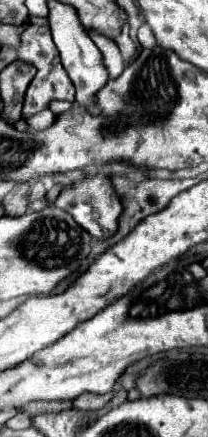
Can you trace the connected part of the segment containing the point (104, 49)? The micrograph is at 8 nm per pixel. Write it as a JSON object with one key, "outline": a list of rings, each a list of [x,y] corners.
{"outline":[[[88,32],[88,34],[90,34],[90,38],[96,42],[98,50],[102,52],[110,78],[122,74],[122,70],[124,70],[124,62],[122,62],[122,58],[120,58],[120,52],[118,52],[116,42],[112,42],[108,36],[104,36],[104,34],[100,34],[100,32]]]}

